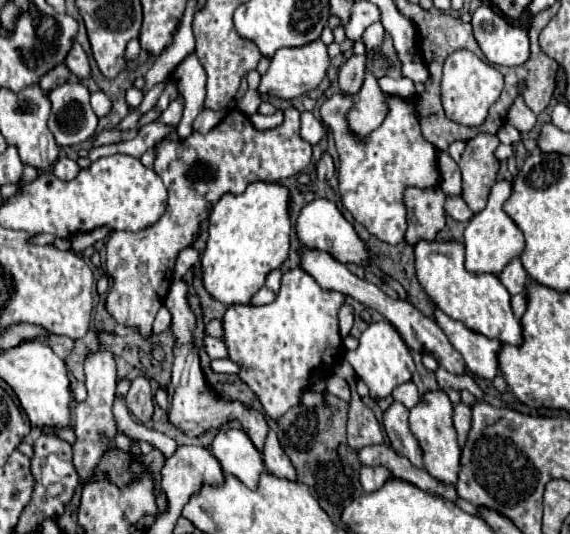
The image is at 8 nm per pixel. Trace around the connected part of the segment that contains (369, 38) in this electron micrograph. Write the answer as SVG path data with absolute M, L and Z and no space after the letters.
M377 21L374 25L370 25L370 27L364 31L362 41L364 41L368 53L376 51L384 39L384 33L386 33L386 31L384 31L384 27L382 27L380 21Z

